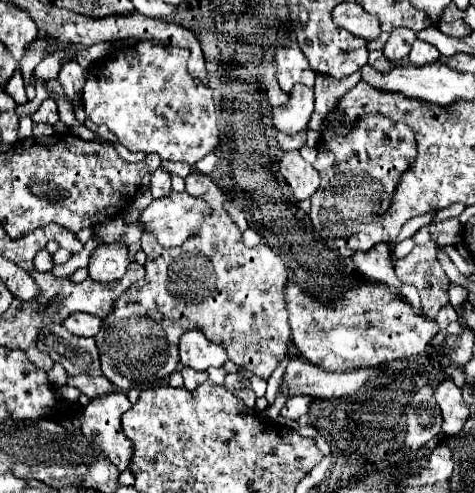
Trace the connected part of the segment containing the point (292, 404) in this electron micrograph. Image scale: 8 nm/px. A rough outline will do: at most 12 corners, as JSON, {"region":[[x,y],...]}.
{"region":[[297,395],[287,401],[281,415],[297,421],[309,411],[313,397]]}

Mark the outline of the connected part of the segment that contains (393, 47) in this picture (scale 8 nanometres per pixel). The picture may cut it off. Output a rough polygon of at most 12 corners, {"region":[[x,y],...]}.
{"region":[[399,27],[383,45],[383,55],[399,63],[417,39],[415,31]]}

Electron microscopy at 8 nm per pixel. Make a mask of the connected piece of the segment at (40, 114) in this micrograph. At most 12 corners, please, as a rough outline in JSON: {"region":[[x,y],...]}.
{"region":[[45,99],[31,115],[33,123],[55,125],[59,121],[57,105]]}

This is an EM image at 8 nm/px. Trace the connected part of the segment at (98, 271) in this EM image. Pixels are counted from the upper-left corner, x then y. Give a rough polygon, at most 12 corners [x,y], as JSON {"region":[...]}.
{"region":[[123,241],[101,245],[89,277],[117,281],[129,265]]}

